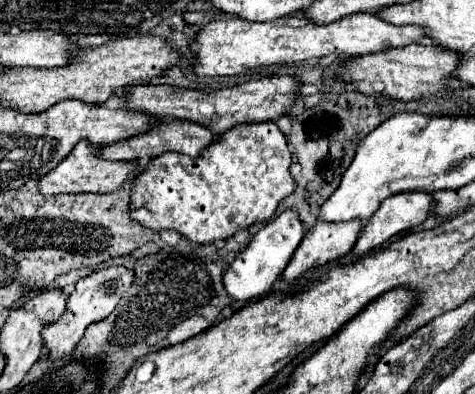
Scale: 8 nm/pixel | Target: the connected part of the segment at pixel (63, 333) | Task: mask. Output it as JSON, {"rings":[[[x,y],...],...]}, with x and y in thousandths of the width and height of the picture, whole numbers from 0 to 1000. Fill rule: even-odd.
{"rings":[[[221,678],[221,683],[192,693],[187,703],[166,708],[154,744],[141,759],[133,805],[120,820],[91,835],[91,881],[99,886],[99,906],[107,916],[149,906],[166,860],[175,855],[179,835],[192,820],[204,820],[204,815],[217,815],[221,805],[229,805],[238,794],[242,774],[251,769],[255,749],[276,728],[276,718],[280,718],[280,688],[272,688],[263,678]]]}

